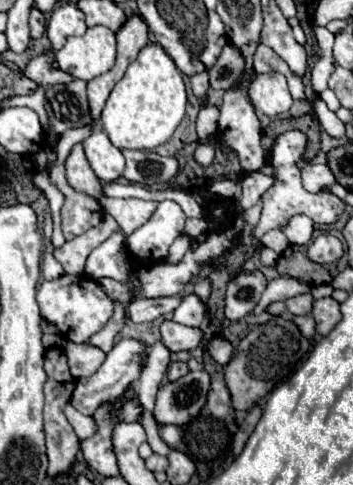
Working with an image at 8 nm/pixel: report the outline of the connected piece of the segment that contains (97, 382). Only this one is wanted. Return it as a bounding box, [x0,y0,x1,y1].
[71,338,147,416]

